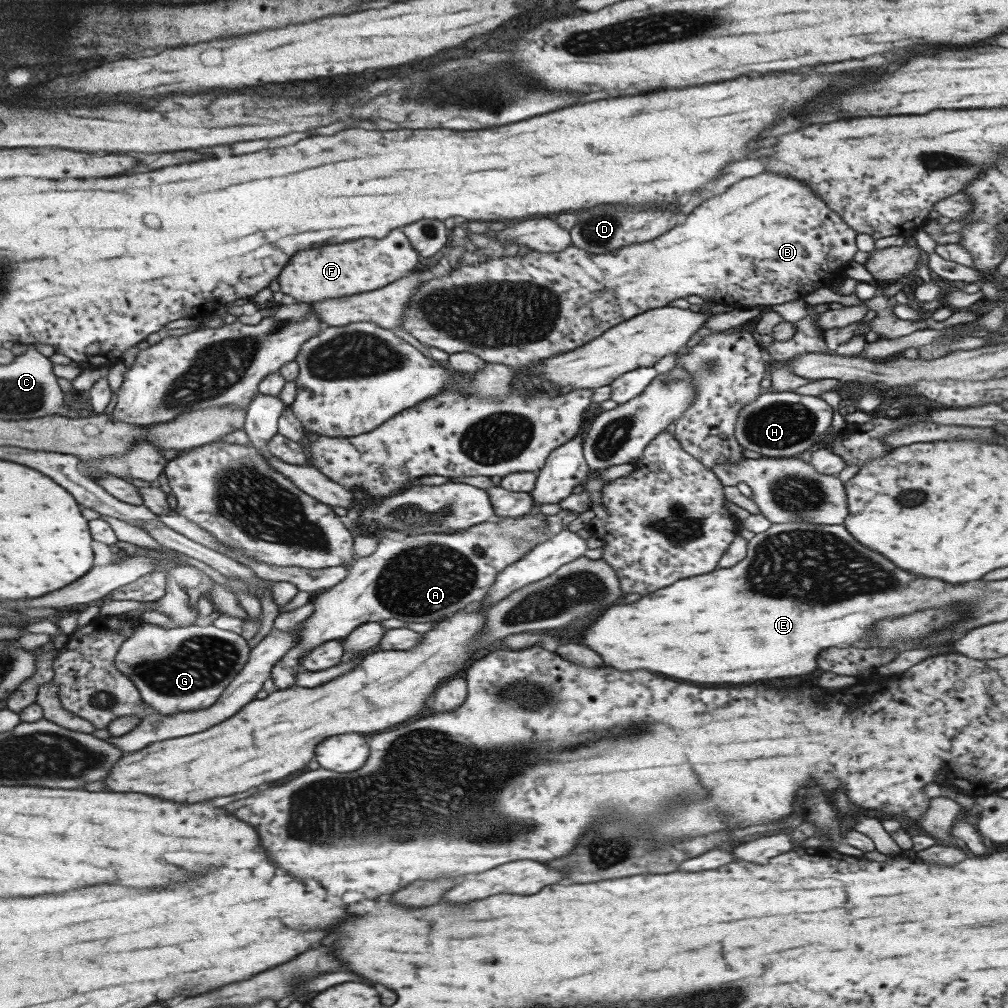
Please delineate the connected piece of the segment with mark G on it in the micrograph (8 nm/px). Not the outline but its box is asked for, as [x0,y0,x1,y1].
[115,621,250,715]

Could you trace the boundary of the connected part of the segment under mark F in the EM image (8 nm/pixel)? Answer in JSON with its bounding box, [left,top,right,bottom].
[278,230,418,302]

